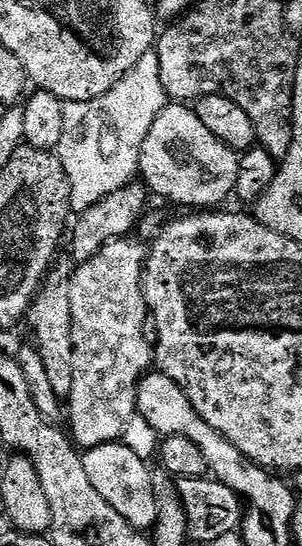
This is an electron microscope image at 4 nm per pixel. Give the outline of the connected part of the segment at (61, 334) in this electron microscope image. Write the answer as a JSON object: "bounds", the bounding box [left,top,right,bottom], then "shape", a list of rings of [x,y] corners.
{"bounds":[26,266,75,401],"shape":[[[52,266],[38,295],[31,302],[31,310],[27,312],[26,326],[31,326],[35,334],[33,340],[39,356],[45,361],[45,371],[49,373],[49,381],[53,381],[53,393],[61,401],[70,400],[73,389],[73,373],[75,372],[75,342],[73,341],[73,317],[71,316],[71,277],[72,268]]]}

